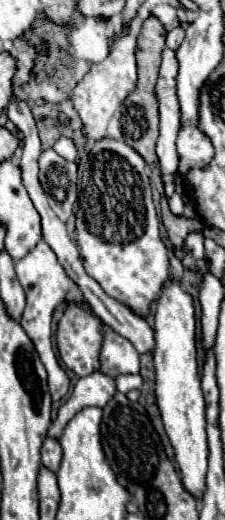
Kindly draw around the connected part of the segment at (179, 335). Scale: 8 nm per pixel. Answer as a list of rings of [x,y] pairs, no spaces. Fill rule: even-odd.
[[[166,282],[156,306],[156,400],[162,414],[164,428],[174,446],[174,458],[182,474],[184,488],[202,500],[206,490],[206,466],[208,466],[208,442],[206,442],[206,414],[204,396],[200,388],[200,374],[196,364],[196,318],[192,296],[182,290],[178,282]]]

